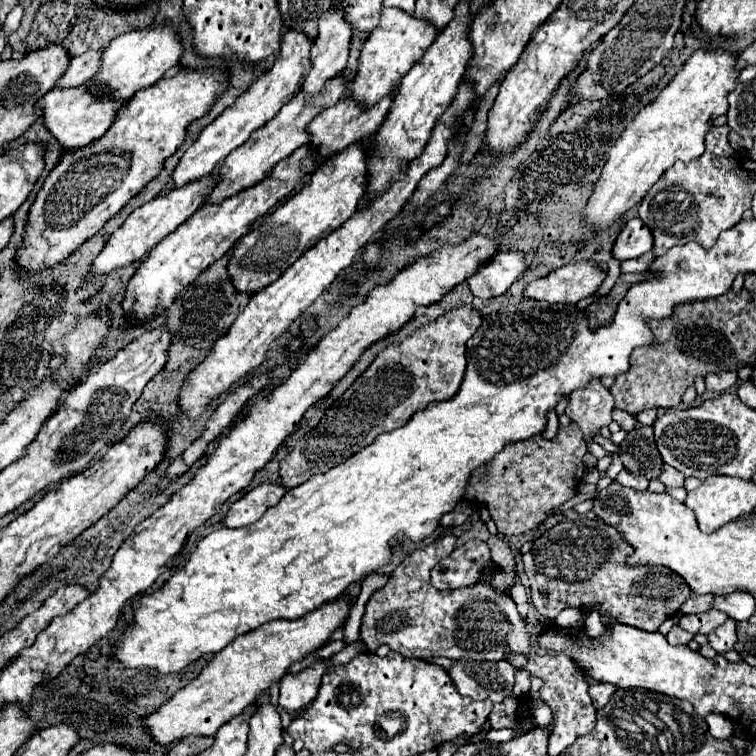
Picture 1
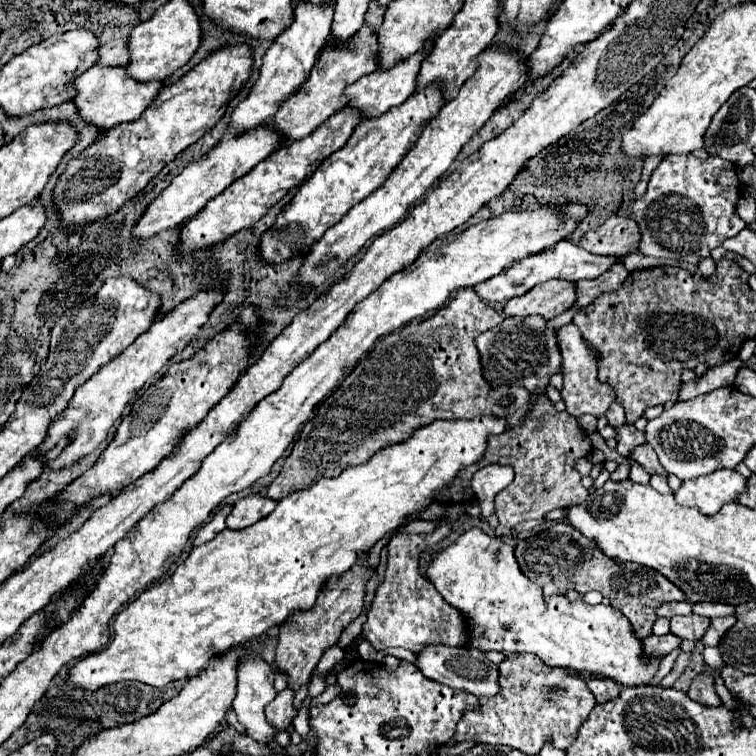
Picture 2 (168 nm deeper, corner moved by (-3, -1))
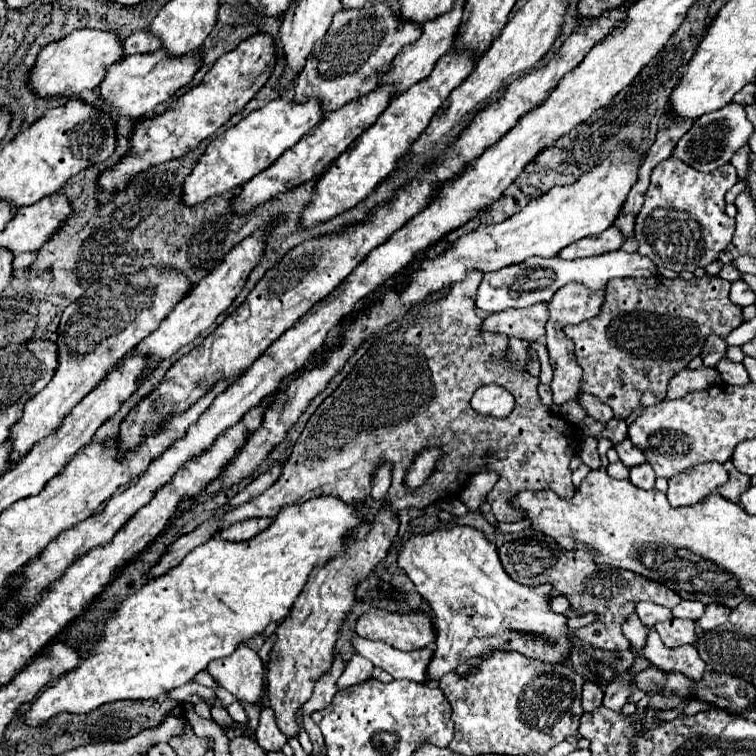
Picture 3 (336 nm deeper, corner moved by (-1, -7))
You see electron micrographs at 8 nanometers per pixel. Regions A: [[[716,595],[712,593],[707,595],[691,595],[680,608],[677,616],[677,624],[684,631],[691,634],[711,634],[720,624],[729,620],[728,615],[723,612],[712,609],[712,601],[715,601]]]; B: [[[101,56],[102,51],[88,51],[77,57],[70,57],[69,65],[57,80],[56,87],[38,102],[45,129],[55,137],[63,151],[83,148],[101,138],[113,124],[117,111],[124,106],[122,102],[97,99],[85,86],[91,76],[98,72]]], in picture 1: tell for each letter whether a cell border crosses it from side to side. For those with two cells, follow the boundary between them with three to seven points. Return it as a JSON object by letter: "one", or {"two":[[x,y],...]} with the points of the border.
{"A":{"two":[[711,609],[695,613],[679,615]]},"B":{"two":[[84,86],[69,87],[55,87]]}}

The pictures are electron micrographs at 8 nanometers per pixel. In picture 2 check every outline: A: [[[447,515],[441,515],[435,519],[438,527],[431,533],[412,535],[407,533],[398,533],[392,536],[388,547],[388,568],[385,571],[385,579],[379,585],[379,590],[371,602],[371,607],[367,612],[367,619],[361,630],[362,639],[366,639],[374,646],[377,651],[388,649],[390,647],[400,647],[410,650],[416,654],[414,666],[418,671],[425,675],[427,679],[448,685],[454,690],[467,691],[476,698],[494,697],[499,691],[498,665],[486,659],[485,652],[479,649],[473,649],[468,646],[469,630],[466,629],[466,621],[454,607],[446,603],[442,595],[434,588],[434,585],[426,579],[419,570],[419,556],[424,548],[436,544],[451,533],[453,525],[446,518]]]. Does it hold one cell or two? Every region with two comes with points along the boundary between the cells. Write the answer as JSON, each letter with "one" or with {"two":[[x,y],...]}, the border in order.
{"A":{"two":[[467,645],[457,647],[446,644],[428,644],[417,654]]}}

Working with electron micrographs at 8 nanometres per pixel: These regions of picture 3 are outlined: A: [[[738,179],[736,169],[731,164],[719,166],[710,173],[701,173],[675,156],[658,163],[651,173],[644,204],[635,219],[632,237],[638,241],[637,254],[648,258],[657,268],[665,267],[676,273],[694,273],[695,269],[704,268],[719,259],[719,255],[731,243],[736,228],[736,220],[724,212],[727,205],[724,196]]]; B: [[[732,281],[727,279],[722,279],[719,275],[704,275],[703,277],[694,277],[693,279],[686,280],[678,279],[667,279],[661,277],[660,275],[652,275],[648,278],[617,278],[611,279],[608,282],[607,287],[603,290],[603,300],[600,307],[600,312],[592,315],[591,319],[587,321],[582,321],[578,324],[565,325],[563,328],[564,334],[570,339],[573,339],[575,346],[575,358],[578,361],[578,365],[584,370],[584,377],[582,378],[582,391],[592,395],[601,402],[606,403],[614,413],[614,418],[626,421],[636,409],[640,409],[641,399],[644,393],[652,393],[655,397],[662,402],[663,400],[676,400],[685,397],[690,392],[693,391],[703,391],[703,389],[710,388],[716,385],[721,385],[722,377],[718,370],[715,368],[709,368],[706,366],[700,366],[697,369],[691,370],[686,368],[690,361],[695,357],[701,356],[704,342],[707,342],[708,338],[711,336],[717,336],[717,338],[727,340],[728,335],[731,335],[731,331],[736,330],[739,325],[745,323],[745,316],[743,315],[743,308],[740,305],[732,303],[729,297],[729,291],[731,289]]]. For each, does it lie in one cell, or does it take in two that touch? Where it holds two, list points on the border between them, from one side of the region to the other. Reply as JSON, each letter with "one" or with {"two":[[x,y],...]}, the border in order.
{"A":"one","B":{"two":[[687,368],[680,370],[667,383],[666,399]]}}

